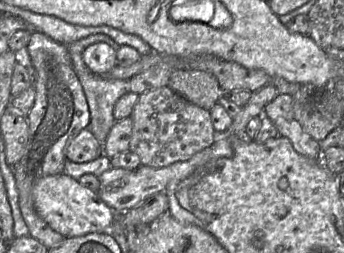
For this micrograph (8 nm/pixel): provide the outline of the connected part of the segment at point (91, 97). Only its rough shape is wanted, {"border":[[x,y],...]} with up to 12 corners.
{"border":[[71,59],[91,113],[88,129],[106,152],[125,79],[94,74]]}

